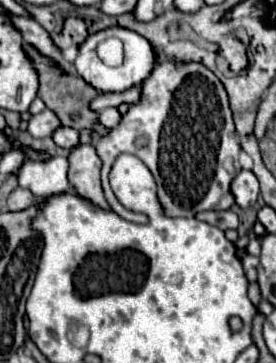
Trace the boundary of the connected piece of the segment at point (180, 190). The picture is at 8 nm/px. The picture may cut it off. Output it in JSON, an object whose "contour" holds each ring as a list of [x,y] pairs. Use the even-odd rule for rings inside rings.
{"contour":[[[163,60],[151,72],[151,76],[143,82],[141,90],[143,90],[141,100],[129,108],[129,112],[121,118],[121,122],[115,128],[109,130],[109,134],[101,136],[95,142],[95,150],[103,162],[103,168],[101,168],[103,192],[105,192],[105,200],[111,206],[111,210],[125,220],[137,222],[137,214],[133,214],[131,210],[127,210],[119,204],[119,200],[111,192],[109,178],[107,178],[115,158],[123,152],[133,154],[133,156],[143,156],[141,160],[147,164],[147,168],[155,176],[155,182],[159,188],[159,202],[167,216],[195,218],[195,214],[203,212],[203,210],[229,210],[235,202],[229,186],[231,186],[233,178],[237,176],[237,172],[241,170],[241,166],[239,166],[241,146],[235,136],[235,124],[233,124],[227,92],[223,88],[223,84],[219,82],[219,78],[211,70],[207,70],[203,64],[175,64],[171,60]],[[137,136],[147,136],[149,144],[143,148],[135,146]]]}

